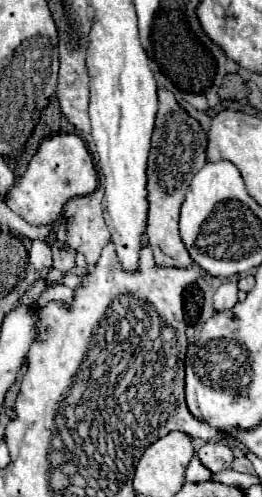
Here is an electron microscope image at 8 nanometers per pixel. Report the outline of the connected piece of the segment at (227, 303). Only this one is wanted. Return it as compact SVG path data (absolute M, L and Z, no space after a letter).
M223 283L217 293L215 293L215 309L217 311L225 311L225 309L231 309L235 303L237 303L237 293L239 293L239 287L235 283Z

